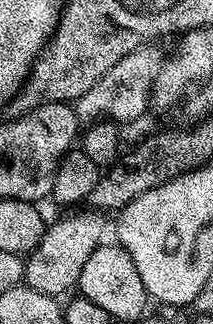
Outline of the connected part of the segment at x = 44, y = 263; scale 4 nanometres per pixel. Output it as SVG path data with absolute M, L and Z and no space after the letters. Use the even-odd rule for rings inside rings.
M86 209L73 215L63 218L61 221L51 224L44 230L42 241L34 251L28 254L24 262L24 282L26 286L37 289L46 295L57 297L62 295L67 289L71 290L79 280L81 269L84 268L85 261L89 259L96 248L102 244L103 231L105 229L104 214L96 209Z

